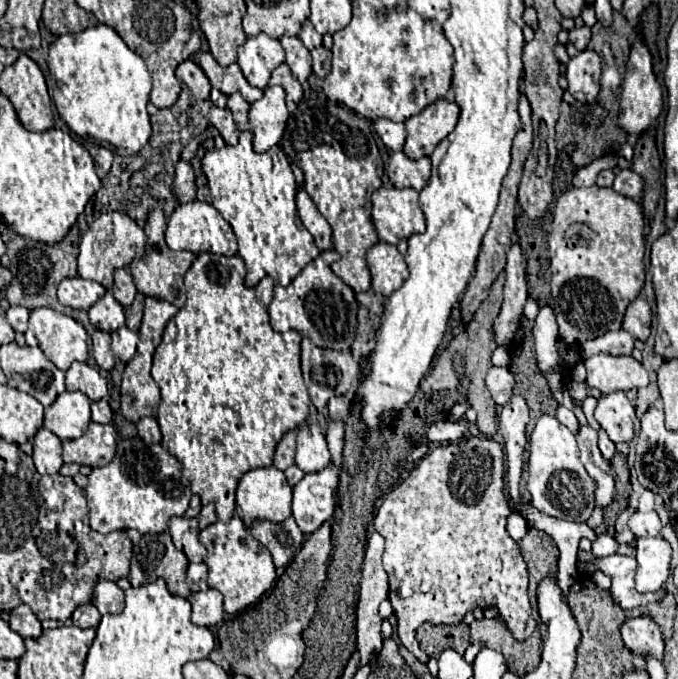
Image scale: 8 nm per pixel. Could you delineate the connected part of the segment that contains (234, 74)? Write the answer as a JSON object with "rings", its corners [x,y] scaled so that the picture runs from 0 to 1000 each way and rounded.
{"rings":[[[308,75],[294,78],[294,99],[299,102],[299,108],[305,110],[305,116],[311,119],[311,125],[317,131],[323,131],[329,140],[341,140],[341,137],[355,137],[367,152],[385,146],[388,131],[373,128],[364,122],[364,116],[358,113],[355,102],[350,93],[338,96],[338,99],[326,99],[314,81]]]}

